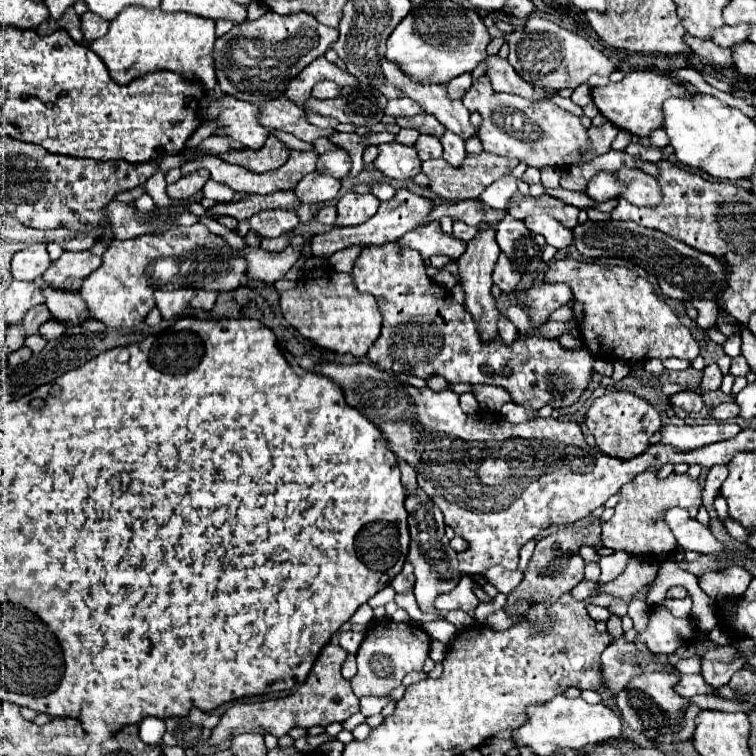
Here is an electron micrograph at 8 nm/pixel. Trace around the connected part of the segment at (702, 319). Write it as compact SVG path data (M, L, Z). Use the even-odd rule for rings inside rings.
M693 301L691 303L697 311L699 311L699 319L697 319L697 325L701 329L707 329L707 327L713 327L715 325L715 319L717 319L717 313L719 313L719 307L715 301Z

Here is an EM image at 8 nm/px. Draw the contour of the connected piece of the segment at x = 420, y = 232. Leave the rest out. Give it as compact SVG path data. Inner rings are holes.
M433 221L427 227L419 227L415 231L405 233L399 239L399 243L417 249L423 255L423 259L429 259L433 255L447 255L453 261L457 261L467 247L465 242L457 241L449 233L443 233L439 221Z

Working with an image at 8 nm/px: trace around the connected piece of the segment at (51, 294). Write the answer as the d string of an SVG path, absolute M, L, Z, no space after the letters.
M43 285L43 295L45 295L45 305L49 307L51 315L59 321L69 321L71 327L79 327L83 321L91 319L87 311L87 303L83 303L79 293L69 293L69 291L55 291L51 287Z

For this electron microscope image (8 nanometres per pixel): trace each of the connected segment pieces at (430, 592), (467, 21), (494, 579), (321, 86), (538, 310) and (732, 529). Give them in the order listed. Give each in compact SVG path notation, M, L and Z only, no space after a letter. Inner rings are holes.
M417 489L407 495L405 509L409 513L407 523L409 523L409 533L411 533L407 561L415 567L415 587L413 587L415 597L423 611L435 611L435 607L433 607L435 597L455 589L455 583L459 581L461 573L457 571L457 559L455 559L457 553L449 547L449 539L445 537L443 513L439 511L439 507L431 501L431 497L423 489Z
M441 1L435 5L421 5L421 9L413 9L389 35L387 39L387 59L395 61L411 79L415 81L431 81L431 83L449 83L453 77L459 77L467 71L473 71L485 57L487 57L487 45L491 37L487 33L487 27L479 19L479 15L471 9L465 9L457 3Z
M491 567L491 571L487 571L487 581L491 583L491 585L495 585L497 589L499 589L499 593L511 593L515 587L517 587L517 583L523 579L523 571L507 571L507 569L503 569L503 567Z
M319 81L315 87L313 87L313 97L315 99L335 99L335 95L339 95L341 87L333 81Z
M539 283L517 293L517 305L527 313L531 327L541 327L551 313L573 299L573 291L565 283Z
M727 515L727 519L725 519L725 529L729 531L731 537L735 537L735 539L741 541L741 543L745 543L745 539L747 539L747 531L743 531L743 527L741 527L735 519L731 519L729 515Z

